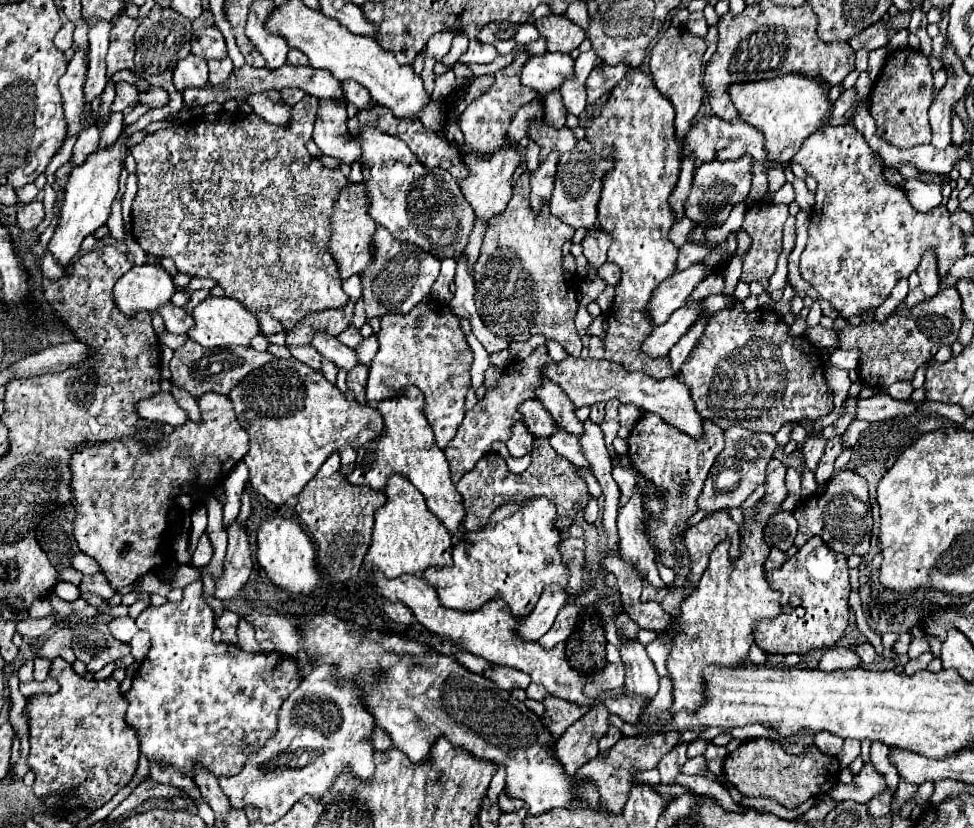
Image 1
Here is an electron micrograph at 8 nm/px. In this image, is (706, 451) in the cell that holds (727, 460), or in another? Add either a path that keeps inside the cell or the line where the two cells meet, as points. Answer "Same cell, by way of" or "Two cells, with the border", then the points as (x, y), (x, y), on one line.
Two cells, with the border (698, 509), (698, 499), (710, 474), (711, 466), (713, 466), (719, 452), (723, 450), (725, 445), (724, 431)

